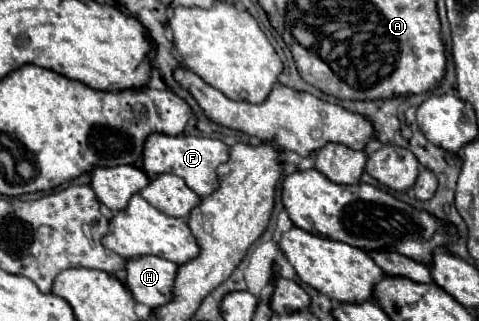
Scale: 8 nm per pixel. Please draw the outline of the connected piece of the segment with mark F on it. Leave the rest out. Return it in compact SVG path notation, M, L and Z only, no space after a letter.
M150 134L144 142L142 168L148 174L172 172L180 176L198 196L208 196L218 188L216 168L218 164L228 160L228 146L216 138L198 138L198 136L166 136L166 134Z

